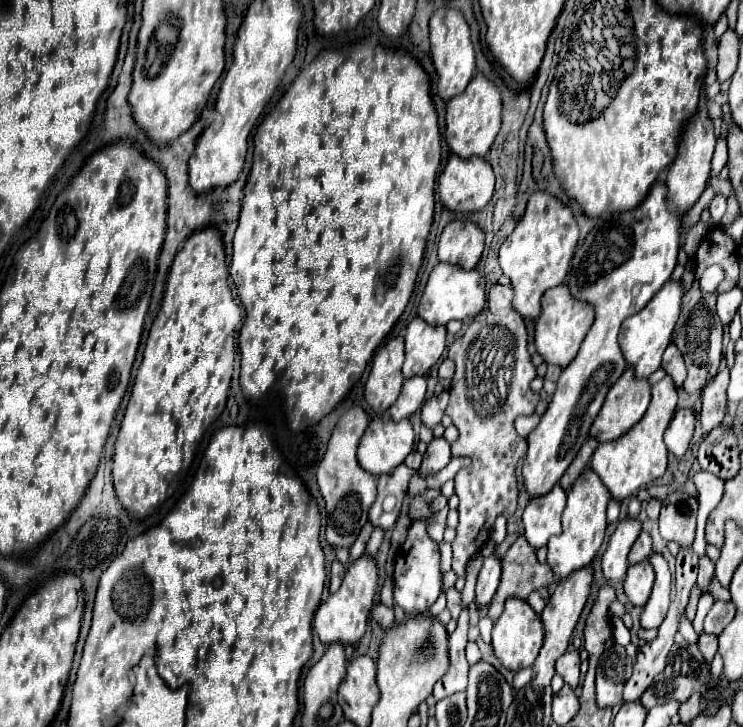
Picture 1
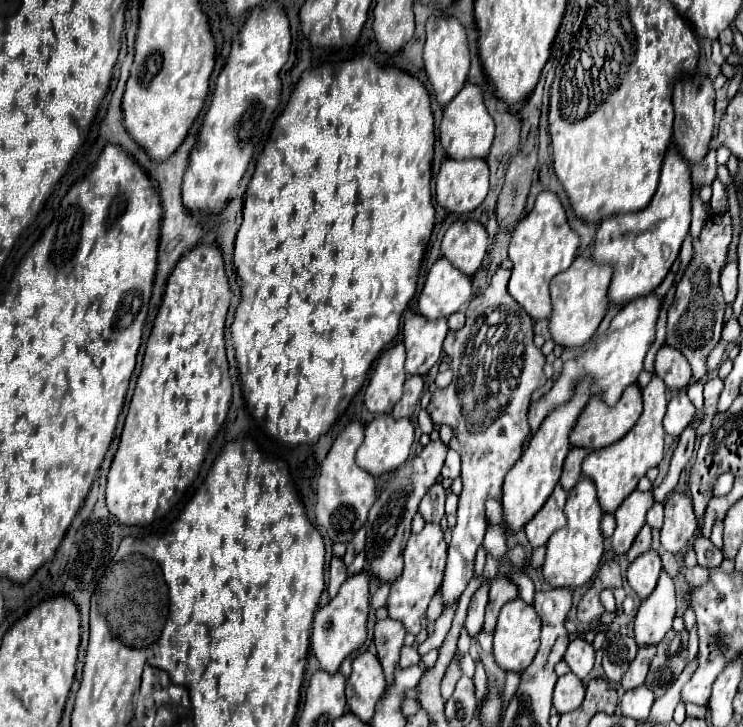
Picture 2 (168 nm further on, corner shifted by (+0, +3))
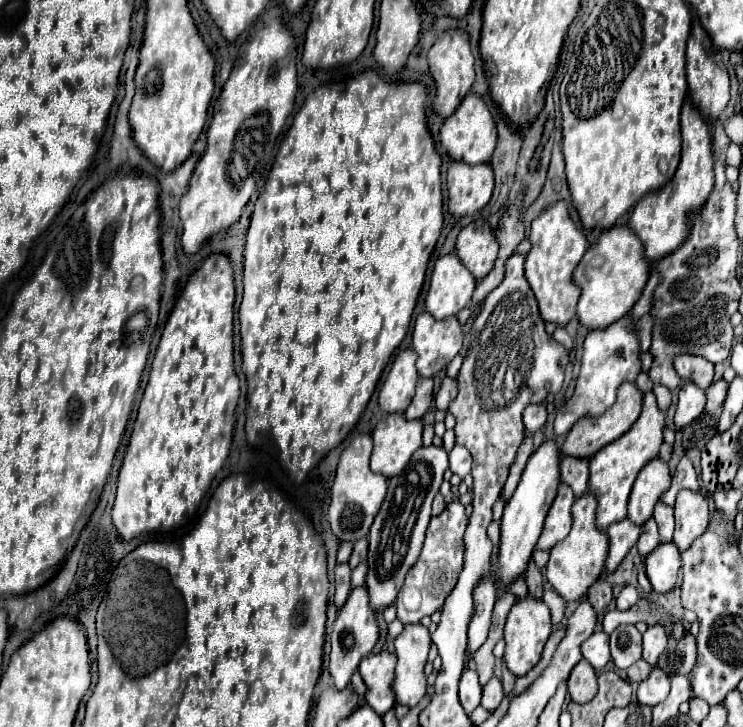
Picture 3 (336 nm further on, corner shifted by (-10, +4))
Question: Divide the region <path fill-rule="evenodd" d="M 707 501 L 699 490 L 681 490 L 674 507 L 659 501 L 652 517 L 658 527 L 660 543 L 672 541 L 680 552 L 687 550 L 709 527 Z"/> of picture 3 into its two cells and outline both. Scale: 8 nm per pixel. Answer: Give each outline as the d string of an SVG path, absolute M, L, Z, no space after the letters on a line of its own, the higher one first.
M681 490L677 495L672 542L680 552L687 550L696 538L707 531L710 523L707 501L699 490Z
M659 501L654 508L652 516L657 524L660 543L672 541L674 533L674 507Z

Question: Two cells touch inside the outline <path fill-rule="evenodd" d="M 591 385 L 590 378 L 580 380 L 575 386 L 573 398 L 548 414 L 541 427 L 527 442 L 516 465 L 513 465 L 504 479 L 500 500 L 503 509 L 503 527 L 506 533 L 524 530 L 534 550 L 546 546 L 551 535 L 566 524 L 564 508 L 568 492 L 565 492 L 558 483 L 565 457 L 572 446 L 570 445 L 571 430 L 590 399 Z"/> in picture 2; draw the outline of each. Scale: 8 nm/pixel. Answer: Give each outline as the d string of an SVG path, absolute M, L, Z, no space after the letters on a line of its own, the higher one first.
M583 378L576 384L573 398L548 414L541 427L527 442L516 465L513 465L507 473L500 500L503 509L502 524L506 533L524 530L525 525L541 510L559 483L565 457L572 446L570 445L570 433L578 421L581 410L585 408L590 399L591 385L590 378Z
M561 485L554 488L553 493L547 498L545 505L536 513L533 519L524 527L524 533L529 540L532 549L546 546L547 541L557 529L566 524L564 508L568 492Z

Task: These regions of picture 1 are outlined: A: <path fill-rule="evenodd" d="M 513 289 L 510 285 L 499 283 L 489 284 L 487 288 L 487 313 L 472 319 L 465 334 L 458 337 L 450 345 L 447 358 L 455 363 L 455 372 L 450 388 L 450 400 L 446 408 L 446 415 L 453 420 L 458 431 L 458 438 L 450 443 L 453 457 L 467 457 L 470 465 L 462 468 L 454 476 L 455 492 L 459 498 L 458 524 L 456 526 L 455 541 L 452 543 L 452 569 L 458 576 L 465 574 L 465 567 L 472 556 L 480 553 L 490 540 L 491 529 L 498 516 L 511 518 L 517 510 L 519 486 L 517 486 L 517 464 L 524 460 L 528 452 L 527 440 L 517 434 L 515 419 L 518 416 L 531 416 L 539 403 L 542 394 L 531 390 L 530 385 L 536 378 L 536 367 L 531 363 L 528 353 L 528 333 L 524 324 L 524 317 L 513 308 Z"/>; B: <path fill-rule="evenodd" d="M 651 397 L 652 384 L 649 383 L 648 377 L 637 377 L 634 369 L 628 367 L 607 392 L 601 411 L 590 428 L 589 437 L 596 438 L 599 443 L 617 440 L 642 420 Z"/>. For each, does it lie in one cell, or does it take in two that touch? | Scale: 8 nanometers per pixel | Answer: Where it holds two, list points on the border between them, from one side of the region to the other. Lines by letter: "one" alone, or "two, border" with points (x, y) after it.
A: one
B: one

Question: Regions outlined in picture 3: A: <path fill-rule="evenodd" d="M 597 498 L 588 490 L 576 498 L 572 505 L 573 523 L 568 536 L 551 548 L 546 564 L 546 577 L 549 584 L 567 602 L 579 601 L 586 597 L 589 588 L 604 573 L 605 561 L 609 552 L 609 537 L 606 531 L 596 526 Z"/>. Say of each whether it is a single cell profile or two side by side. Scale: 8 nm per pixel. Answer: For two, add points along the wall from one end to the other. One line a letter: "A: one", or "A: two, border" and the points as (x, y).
A: one

